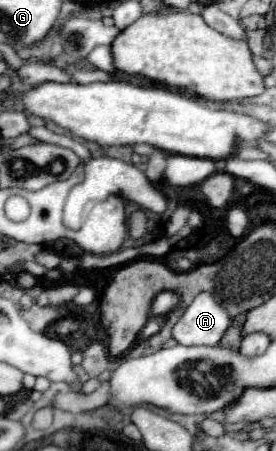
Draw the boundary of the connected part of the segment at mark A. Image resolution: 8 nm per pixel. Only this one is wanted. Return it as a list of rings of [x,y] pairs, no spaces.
[[[201,292],[173,328],[173,338],[185,346],[215,346],[231,326],[233,316],[211,294]]]

